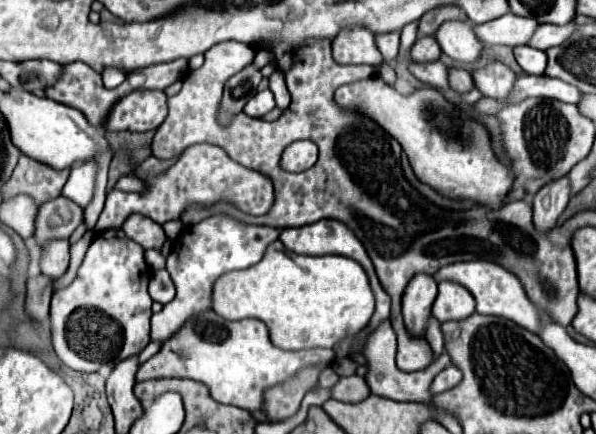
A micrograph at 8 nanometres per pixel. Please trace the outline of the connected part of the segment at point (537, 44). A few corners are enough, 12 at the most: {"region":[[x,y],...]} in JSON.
{"region":[[538,25],[526,45],[550,49],[564,43],[574,27]]}

